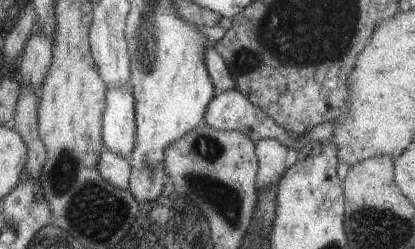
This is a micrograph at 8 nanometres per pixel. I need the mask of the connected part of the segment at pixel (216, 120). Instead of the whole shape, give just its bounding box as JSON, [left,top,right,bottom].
[204,89,307,147]

